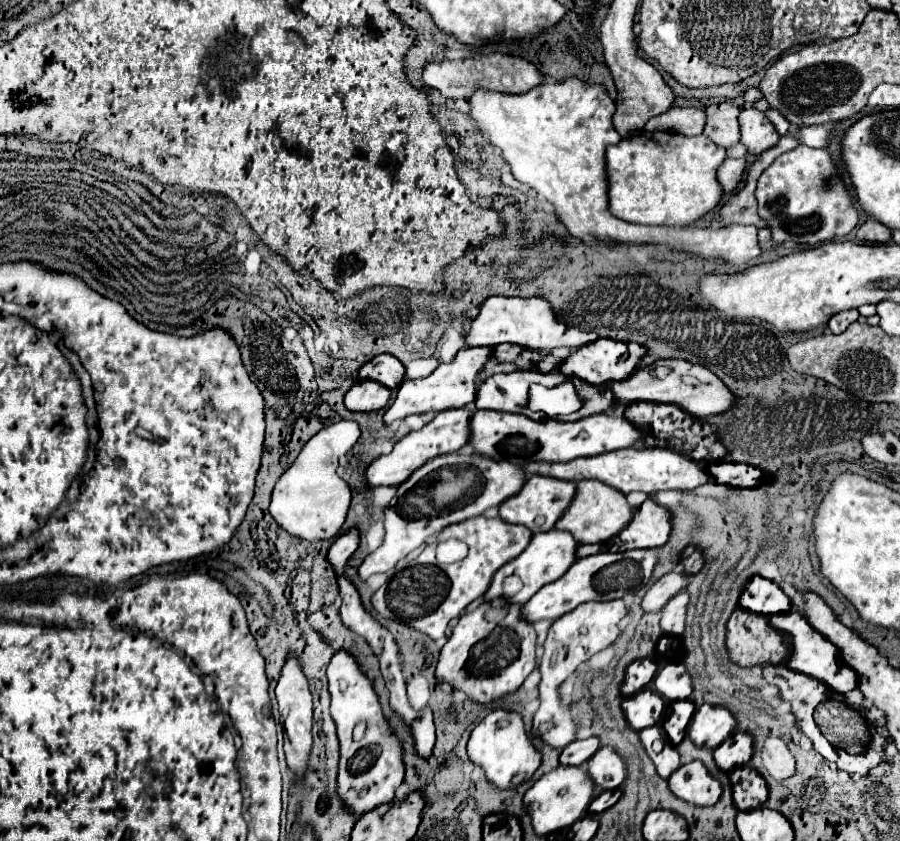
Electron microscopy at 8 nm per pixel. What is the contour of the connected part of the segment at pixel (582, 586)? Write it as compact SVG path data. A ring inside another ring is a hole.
M636 549L624 553L598 553L584 559L578 559L558 581L544 585L528 603L522 605L522 619L536 623L542 619L558 619L582 603L588 601L614 601L624 597L636 587L636 591L648 583L652 569L656 565L656 549ZM600 577L600 591L598 587Z

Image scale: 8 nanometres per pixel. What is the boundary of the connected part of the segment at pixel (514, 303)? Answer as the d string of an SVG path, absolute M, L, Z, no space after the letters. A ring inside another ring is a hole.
M488 297L474 319L470 319L470 331L464 335L466 347L494 347L500 343L520 345L530 351L550 351L556 347L580 347L588 341L594 341L594 333L578 331L576 327L566 327L558 323L550 305L540 299L516 299L516 297Z

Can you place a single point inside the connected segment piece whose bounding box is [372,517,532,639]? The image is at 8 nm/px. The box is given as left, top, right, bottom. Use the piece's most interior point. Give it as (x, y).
(422, 595)

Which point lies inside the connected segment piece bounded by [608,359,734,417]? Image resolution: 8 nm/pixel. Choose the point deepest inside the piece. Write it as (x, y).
(693, 388)

